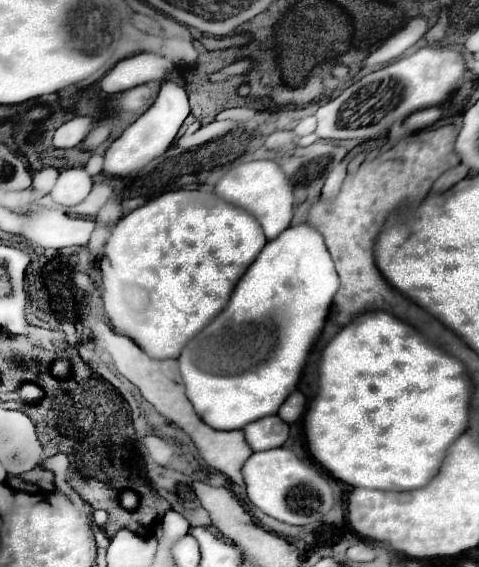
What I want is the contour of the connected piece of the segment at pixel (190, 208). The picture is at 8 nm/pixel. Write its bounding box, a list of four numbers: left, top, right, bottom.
[100,190,266,360]

